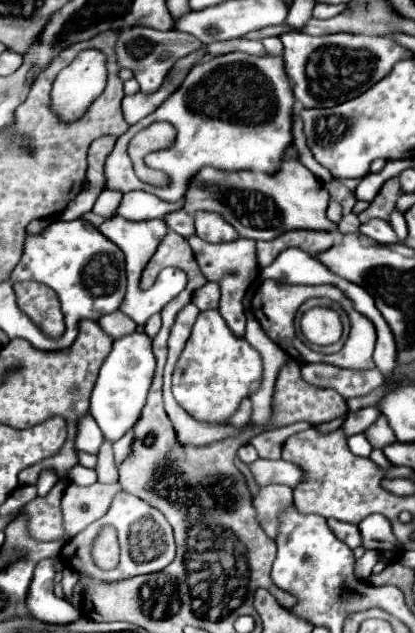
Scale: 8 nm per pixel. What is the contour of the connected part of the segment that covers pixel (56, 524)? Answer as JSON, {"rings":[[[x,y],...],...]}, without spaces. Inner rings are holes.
{"rings":[[[58,481],[45,497],[29,501],[19,515],[27,515],[29,535],[37,541],[53,541],[63,537],[60,503],[68,481]]]}

